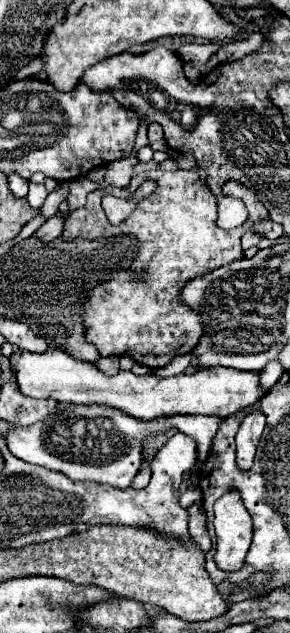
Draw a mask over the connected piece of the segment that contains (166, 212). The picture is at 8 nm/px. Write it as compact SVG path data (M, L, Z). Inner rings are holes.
M156 169L156 171L148 171L148 173L140 173L136 177L132 177L130 187L128 189L118 189L114 185L106 185L102 189L96 189L92 193L88 193L88 201L84 207L72 211L66 217L66 225L64 225L64 239L74 239L74 237L84 237L84 239L98 239L98 237L116 237L118 239L126 239L128 235L128 247L126 241L124 247L118 247L118 253L122 255L120 259L114 259L114 267L112 269L100 269L98 273L98 283L92 283L92 291L88 293L88 303L84 307L84 325L86 325L86 339L96 345L96 349L100 351L102 357L106 355L130 355L134 361L138 361L140 365L146 365L150 369L158 369L164 367L172 361L172 357L176 355L186 355L190 353L196 343L198 337L202 333L202 319L198 313L186 309L180 301L180 289L182 285L192 279L194 275L202 275L214 267L220 267L224 263L232 263L236 259L244 257L244 251L240 247L240 237L248 231L254 231L254 225L258 221L268 221L268 209L256 199L256 195L244 187L242 183L236 181L228 181L222 187L224 195L232 195L244 201L244 205L248 205L248 221L242 227L236 227L232 231L224 231L216 225L216 197L210 193L210 189L206 185L202 185L198 169L174 169L174 171L164 171L164 169ZM144 179L154 179L158 183L158 189L144 201L138 203L138 207L132 211L132 215L128 219L124 219L120 225L110 225L106 219L106 213L102 211L102 197L104 195L114 195L114 197L124 197L128 199L136 187L144 181Z

